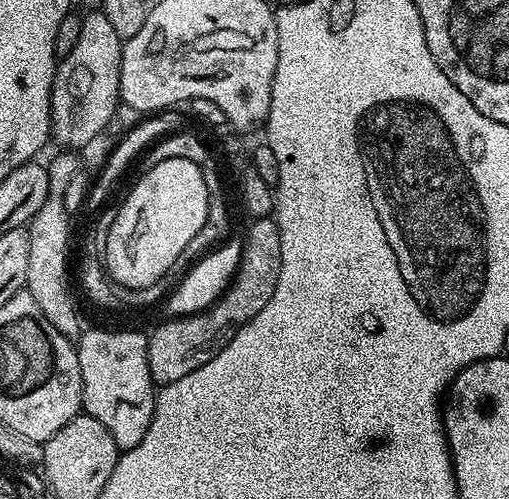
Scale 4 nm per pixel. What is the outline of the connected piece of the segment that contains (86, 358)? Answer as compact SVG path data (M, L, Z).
M92 328L81 331L76 344L76 353L78 354L78 366L82 370L82 398L84 399L82 408L85 413L94 418L98 418L98 422L102 422L102 426L106 426L106 430L110 430L110 438L114 438L117 448L127 450L138 446L138 442L142 442L142 438L146 438L149 432L148 427L154 416L154 406L156 405L157 389L150 378L150 366L148 365L148 336L140 332L103 332L100 328Z

